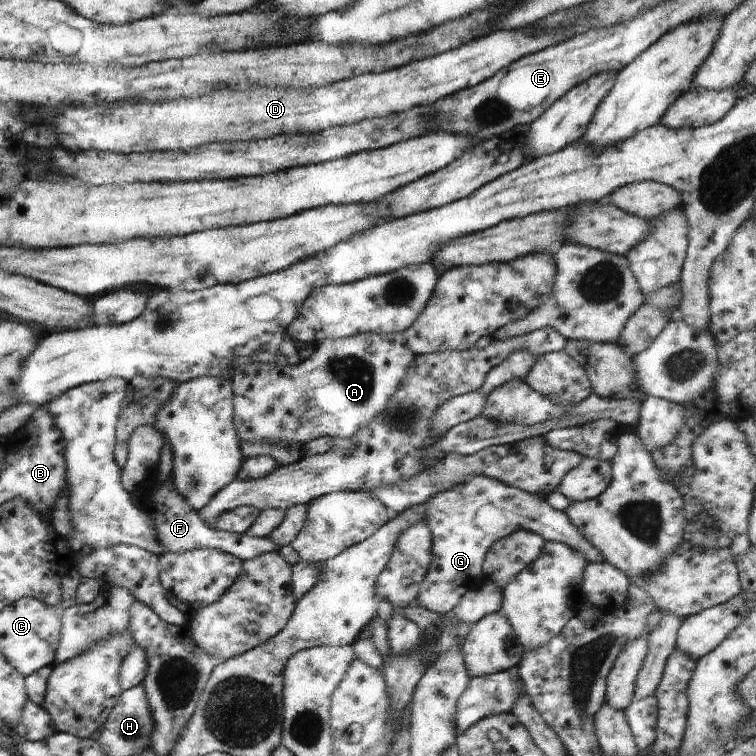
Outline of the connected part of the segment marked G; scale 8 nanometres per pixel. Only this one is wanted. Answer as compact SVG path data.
M470 476L470 480L460 482L436 496L432 496L425 503L424 512L425 524L432 534L432 559L426 572L426 577L418 584L418 596L415 603L426 610L437 614L451 612L460 598L470 589L473 580L482 575L482 566L488 550L502 538L510 536L519 529L527 532L534 532L548 542L560 542L566 544L568 548L580 552L586 562L600 563L605 562L602 554L598 552L586 538L578 531L578 528L570 522L565 512L554 510L542 496L531 494L518 488L508 486L504 482L488 478L488 476Z

